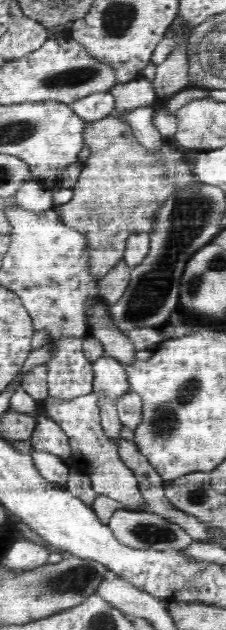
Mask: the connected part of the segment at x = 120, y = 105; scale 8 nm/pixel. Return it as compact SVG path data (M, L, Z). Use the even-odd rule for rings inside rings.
M145 77L125 84L117 84L110 91L115 98L115 108L112 115L119 119L130 109L157 105L153 84Z

